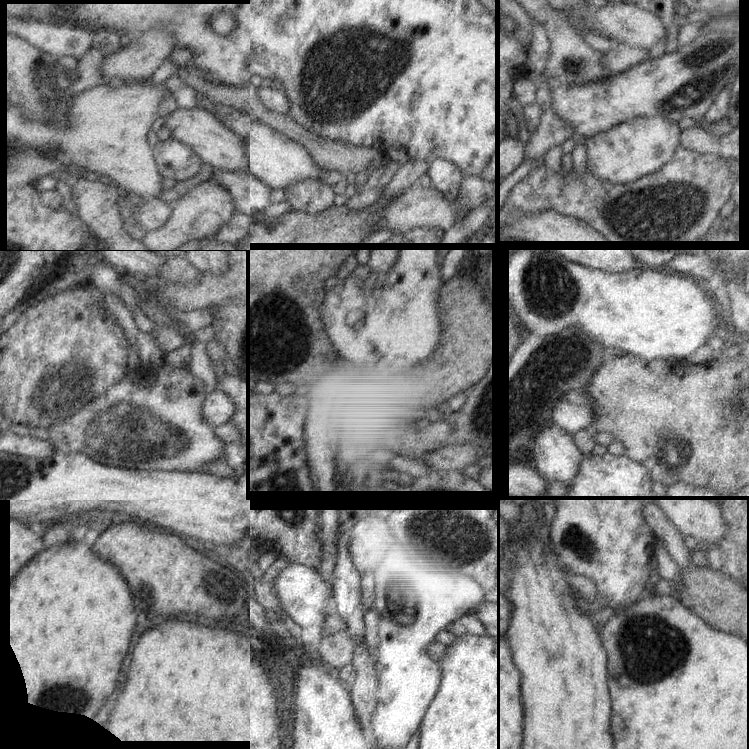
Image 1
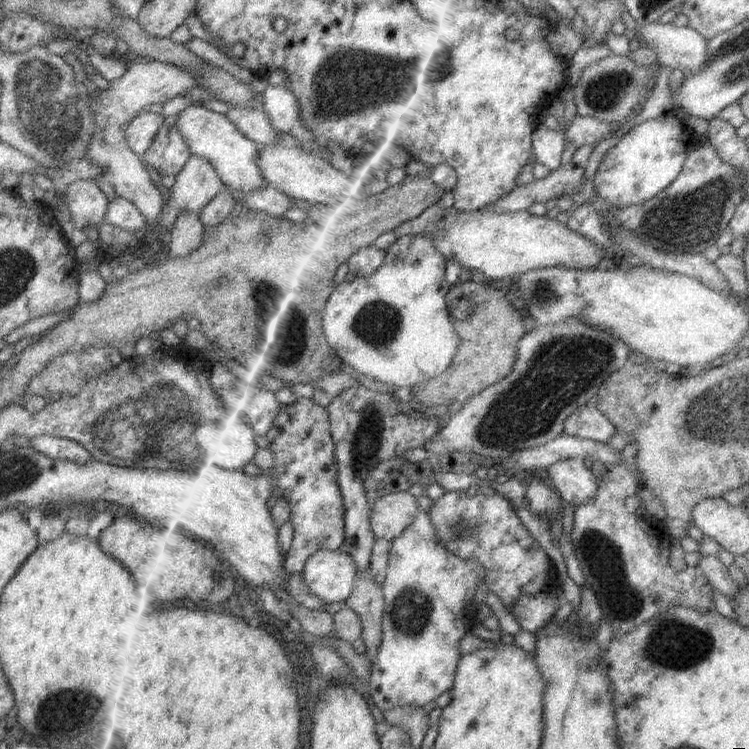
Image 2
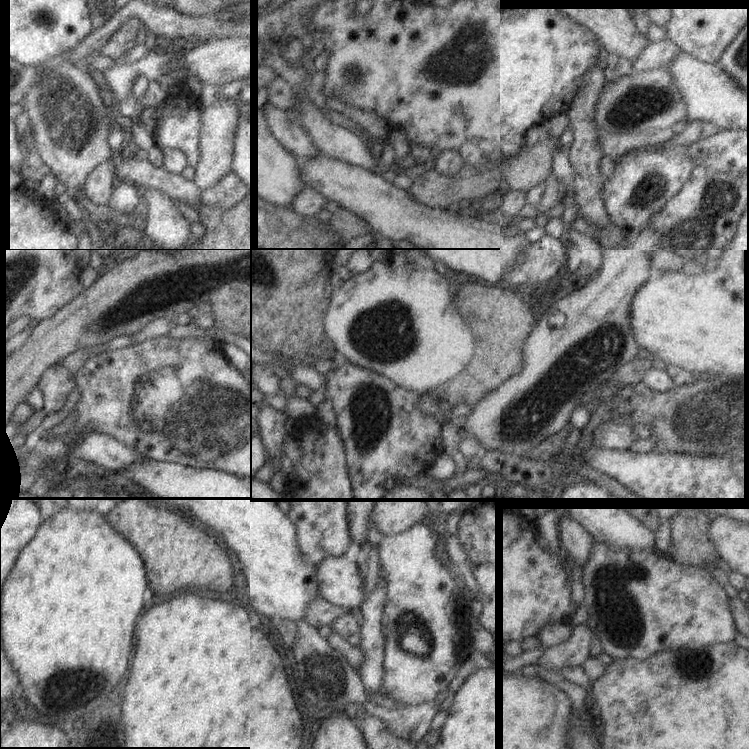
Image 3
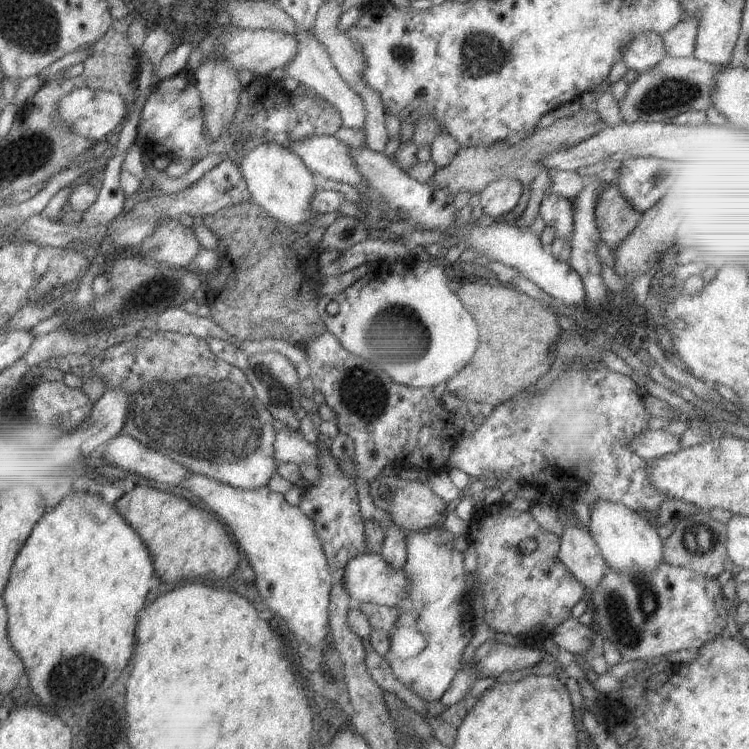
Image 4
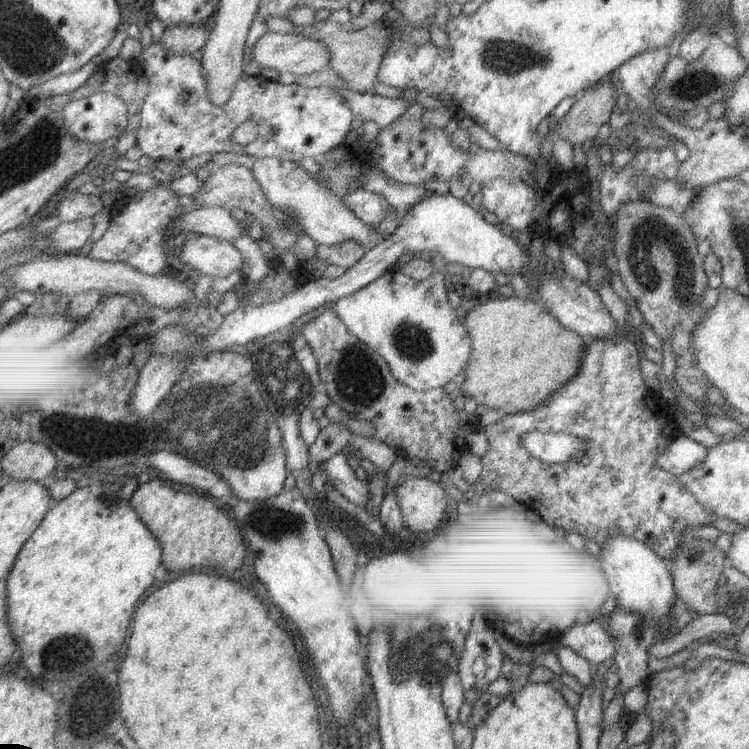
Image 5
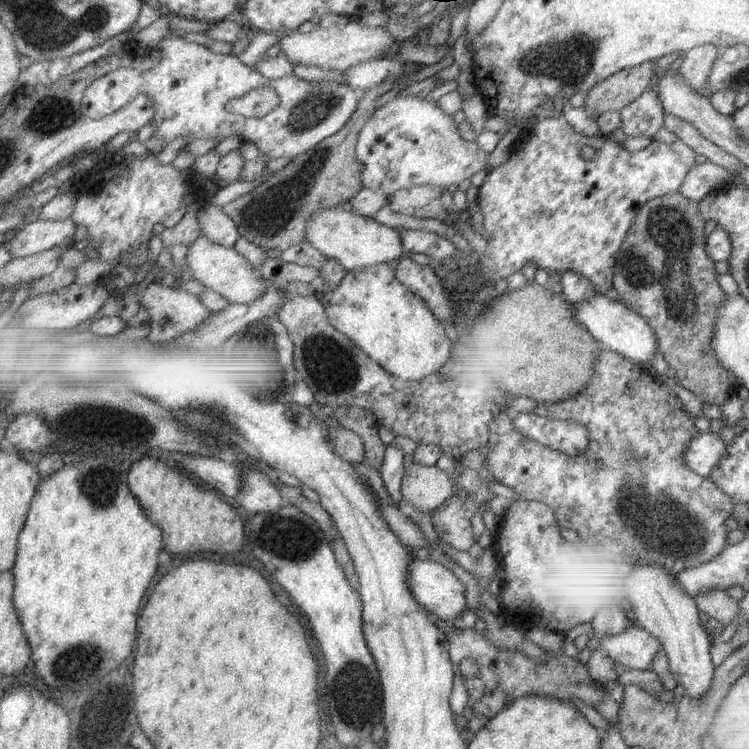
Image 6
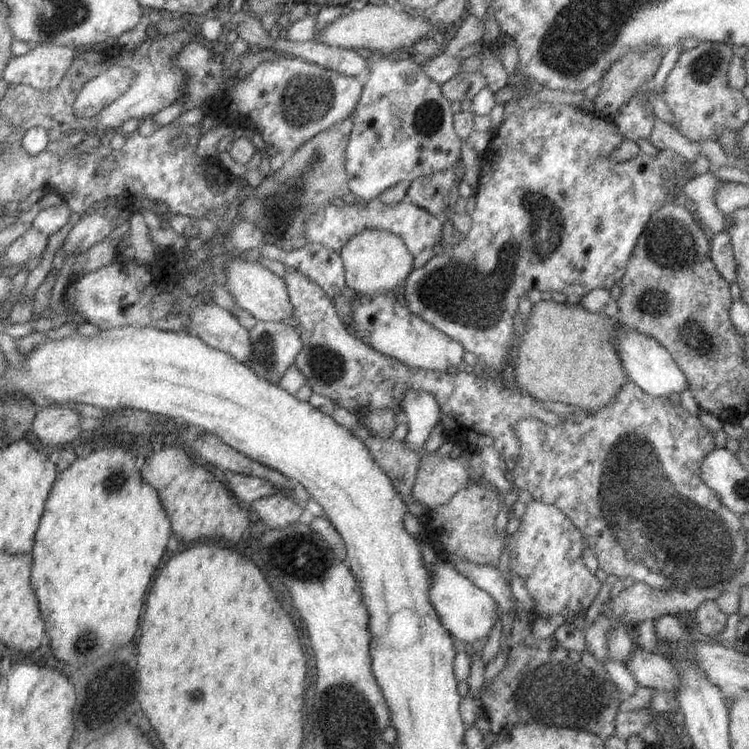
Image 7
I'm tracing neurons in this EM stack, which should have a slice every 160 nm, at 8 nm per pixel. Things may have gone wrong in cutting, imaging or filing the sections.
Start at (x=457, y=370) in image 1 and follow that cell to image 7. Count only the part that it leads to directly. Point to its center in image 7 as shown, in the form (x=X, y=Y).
(x=567, y=355)

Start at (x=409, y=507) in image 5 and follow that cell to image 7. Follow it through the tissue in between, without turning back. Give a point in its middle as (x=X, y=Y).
(x=440, y=476)

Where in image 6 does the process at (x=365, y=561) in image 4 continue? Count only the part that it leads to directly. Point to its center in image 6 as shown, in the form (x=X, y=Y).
(x=438, y=591)

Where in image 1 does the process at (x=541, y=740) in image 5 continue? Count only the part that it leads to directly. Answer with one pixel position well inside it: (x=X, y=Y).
(x=470, y=741)

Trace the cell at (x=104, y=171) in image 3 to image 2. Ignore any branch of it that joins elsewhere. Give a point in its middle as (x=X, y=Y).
(x=87, y=204)

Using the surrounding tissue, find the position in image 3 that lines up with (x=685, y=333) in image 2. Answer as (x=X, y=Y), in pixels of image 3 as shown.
(x=677, y=336)

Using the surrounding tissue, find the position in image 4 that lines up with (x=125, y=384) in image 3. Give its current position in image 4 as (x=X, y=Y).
(x=119, y=387)

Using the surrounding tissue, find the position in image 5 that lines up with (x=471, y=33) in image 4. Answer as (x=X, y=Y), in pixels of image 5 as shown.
(x=478, y=34)

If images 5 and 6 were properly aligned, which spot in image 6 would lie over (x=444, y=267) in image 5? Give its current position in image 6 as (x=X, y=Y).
(x=430, y=257)

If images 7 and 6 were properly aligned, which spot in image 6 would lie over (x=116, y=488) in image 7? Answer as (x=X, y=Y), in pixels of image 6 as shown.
(x=103, y=484)

